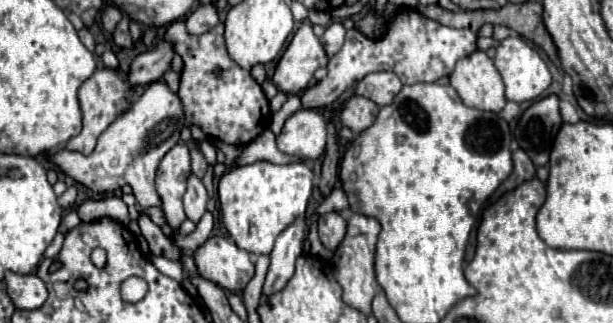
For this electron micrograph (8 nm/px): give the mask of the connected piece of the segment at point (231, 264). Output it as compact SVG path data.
M211 236L193 252L193 260L203 278L231 292L241 292L255 274L251 256L225 236Z

